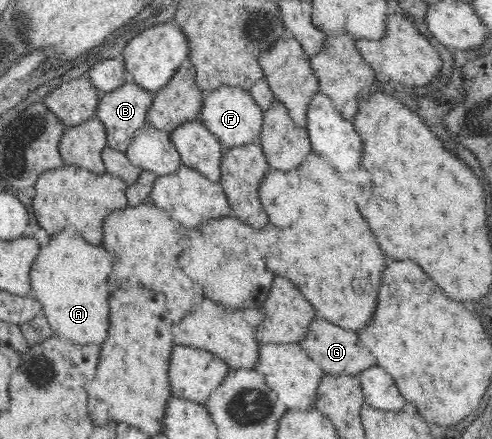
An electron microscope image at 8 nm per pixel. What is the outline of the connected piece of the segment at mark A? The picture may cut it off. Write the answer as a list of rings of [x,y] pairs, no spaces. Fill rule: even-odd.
[[[71,228],[63,230],[61,233],[55,233],[50,236],[49,242],[42,245],[33,260],[33,266],[29,270],[29,280],[32,287],[32,293],[37,301],[41,303],[42,314],[47,319],[55,335],[69,339],[75,344],[98,344],[105,342],[109,336],[109,288],[107,288],[107,278],[99,272],[99,266],[95,268],[97,260],[95,256],[101,254],[111,256],[105,248],[91,246],[85,242],[85,238],[77,230]]]

